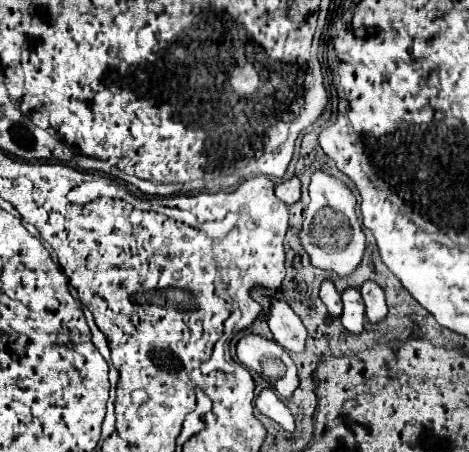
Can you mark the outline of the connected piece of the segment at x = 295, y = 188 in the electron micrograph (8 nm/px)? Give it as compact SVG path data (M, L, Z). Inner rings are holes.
M292 177L288 181L282 181L276 185L276 197L282 199L286 205L292 205L300 199L300 179Z

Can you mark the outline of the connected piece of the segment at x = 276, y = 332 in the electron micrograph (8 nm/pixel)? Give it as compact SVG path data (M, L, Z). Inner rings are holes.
M272 299L272 311L268 317L268 325L272 331L272 339L284 347L286 351L300 353L306 347L306 327L302 325L300 317L292 311L292 307L284 301Z

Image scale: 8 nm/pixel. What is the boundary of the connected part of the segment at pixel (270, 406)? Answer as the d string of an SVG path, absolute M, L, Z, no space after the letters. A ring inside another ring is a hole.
M264 389L258 399L256 399L256 407L262 415L270 417L272 421L276 421L284 431L294 433L294 417L290 413L290 409L280 401L280 397L272 391L272 389Z

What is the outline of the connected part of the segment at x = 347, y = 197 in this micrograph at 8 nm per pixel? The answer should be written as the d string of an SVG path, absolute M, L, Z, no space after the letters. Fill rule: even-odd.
M316 171L310 181L310 199L312 201L306 209L306 221L300 229L300 241L302 241L302 247L306 249L306 253L310 255L310 263L322 271L332 271L338 277L352 275L358 269L358 265L364 257L364 249L366 249L366 235L356 217L356 199L354 199L352 191L340 179L326 175L322 171ZM338 215L342 215L348 221L352 231L336 229L336 227L340 227Z

